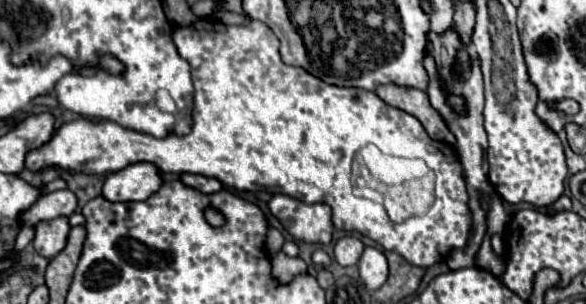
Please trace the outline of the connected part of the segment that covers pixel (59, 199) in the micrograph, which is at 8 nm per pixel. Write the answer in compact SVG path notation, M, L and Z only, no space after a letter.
M61 189L35 201L35 205L31 205L21 215L21 221L29 227L35 227L35 223L39 221L47 221L55 217L69 217L71 213L75 213L75 209L77 209L75 193L71 193L69 189Z

